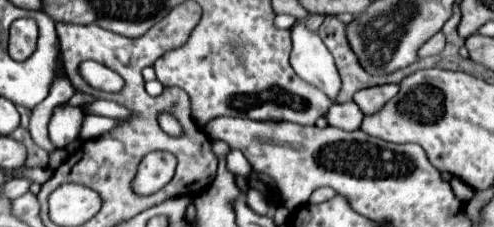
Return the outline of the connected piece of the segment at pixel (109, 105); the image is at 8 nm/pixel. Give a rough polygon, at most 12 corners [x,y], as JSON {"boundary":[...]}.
{"boundary":[[93,101],[85,113],[129,117],[129,111],[113,101]]}

